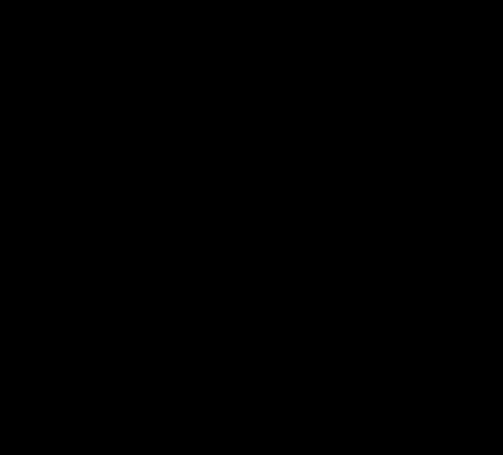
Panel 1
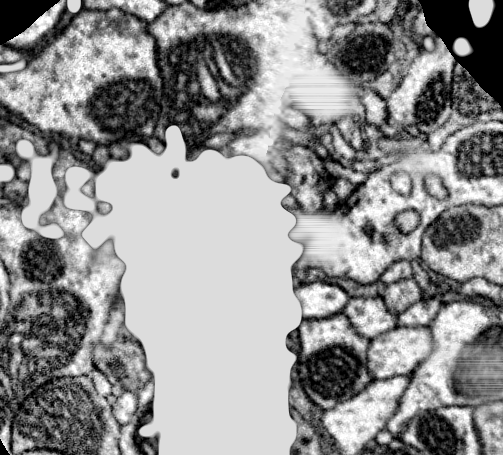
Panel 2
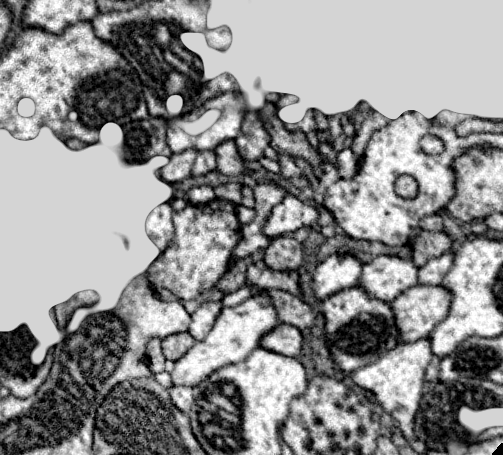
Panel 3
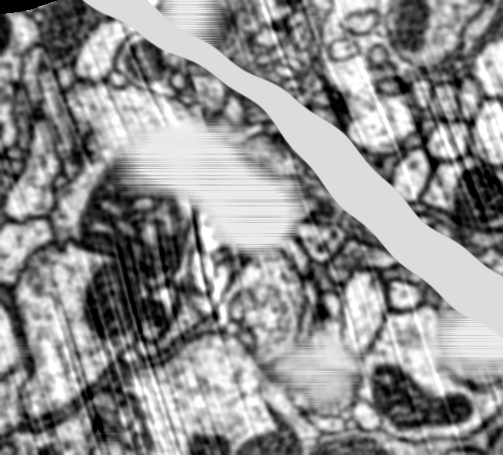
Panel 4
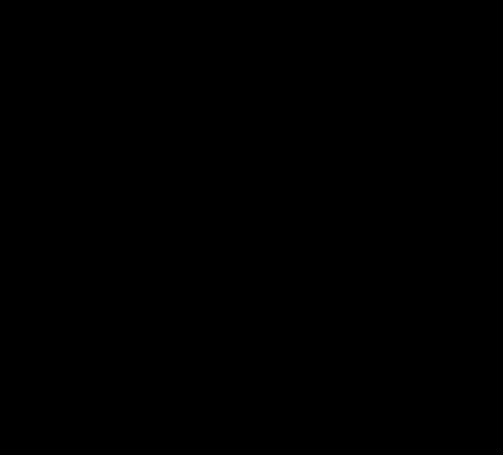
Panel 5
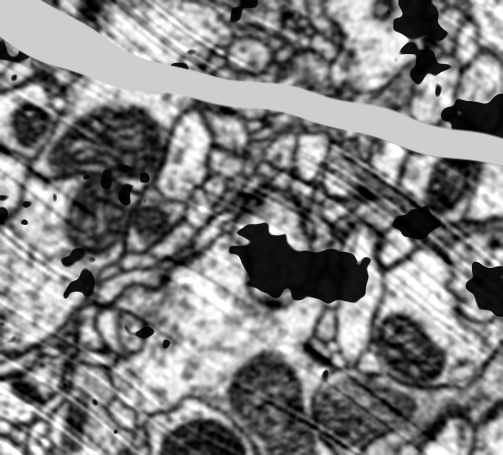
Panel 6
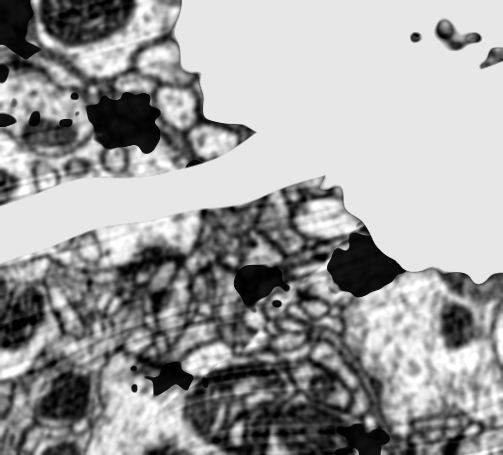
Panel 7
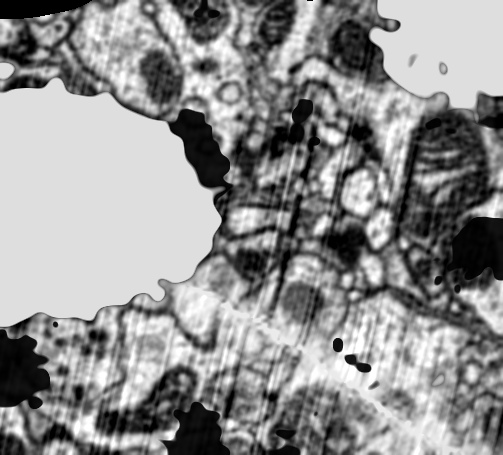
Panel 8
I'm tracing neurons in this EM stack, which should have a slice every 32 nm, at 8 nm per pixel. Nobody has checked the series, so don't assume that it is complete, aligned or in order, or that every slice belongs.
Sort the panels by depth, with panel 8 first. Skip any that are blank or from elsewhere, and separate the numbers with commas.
8, 2, 4, 7, 3, 6

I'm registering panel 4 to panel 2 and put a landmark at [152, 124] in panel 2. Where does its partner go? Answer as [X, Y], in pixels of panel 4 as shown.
[142, 286]

